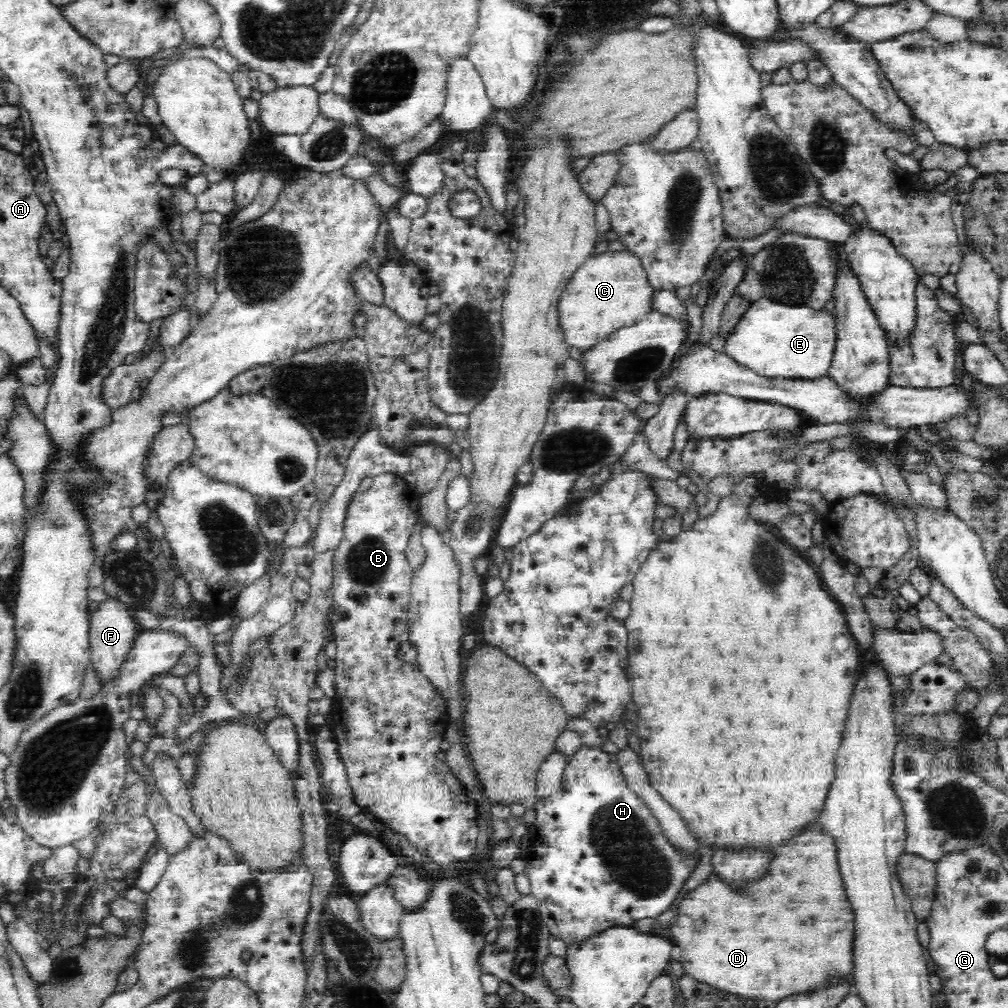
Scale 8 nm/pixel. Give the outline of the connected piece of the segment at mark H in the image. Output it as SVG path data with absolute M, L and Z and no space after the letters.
M568 729L559 734L555 750L567 762L563 787L535 804L537 815L530 849L523 855L526 859L523 873L530 879L531 896L537 901L551 935L568 943L666 912L699 865L698 851L683 850L670 841L651 806L626 786L617 755L604 752L601 747L583 745L577 732Z

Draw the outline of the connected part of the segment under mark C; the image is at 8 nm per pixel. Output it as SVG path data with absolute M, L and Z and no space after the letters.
M608 250L592 255L568 278L558 296L556 316L565 344L575 355L587 353L622 326L632 326L636 318L652 310L652 292L638 257L632 253Z

